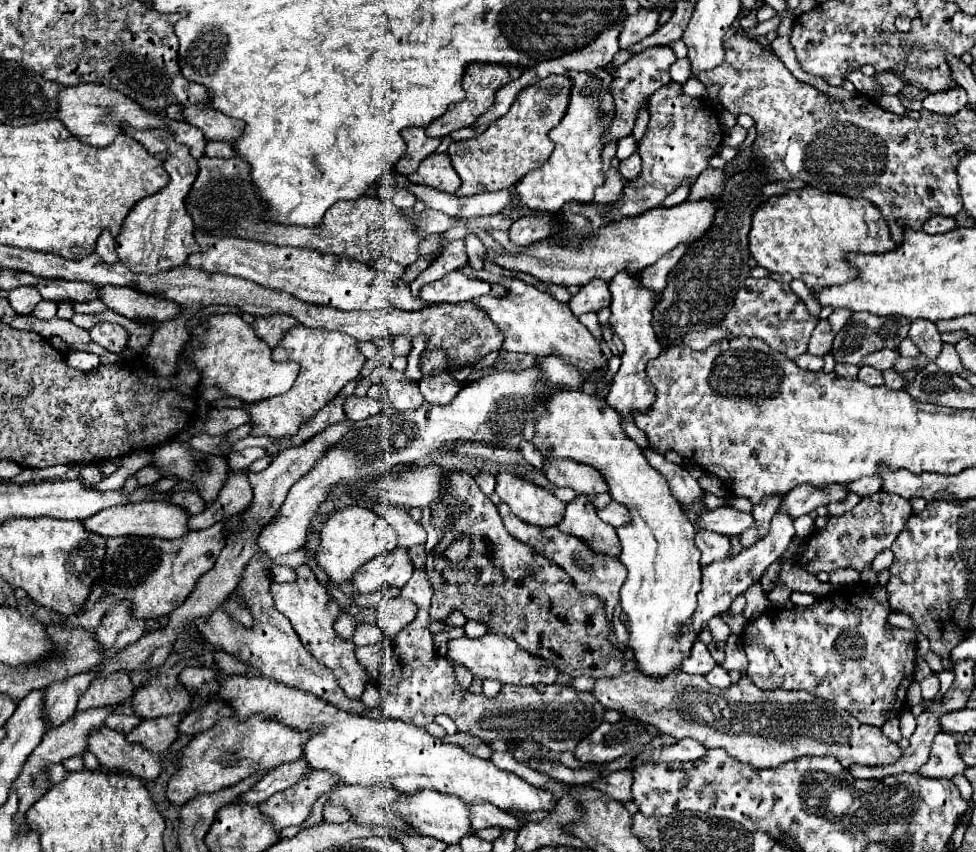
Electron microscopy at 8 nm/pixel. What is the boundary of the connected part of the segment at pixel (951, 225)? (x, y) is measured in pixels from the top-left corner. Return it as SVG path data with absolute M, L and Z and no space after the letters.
M935 215L931 217L925 225L923 225L923 231L927 233L947 233L951 229L955 229L955 217L945 217L945 215Z

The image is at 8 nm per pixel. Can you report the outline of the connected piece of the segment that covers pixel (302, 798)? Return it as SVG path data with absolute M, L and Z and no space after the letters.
M311 771L297 785L275 793L271 799L261 803L261 809L273 819L273 825L277 829L301 825L309 817L315 799L327 793L327 789L331 789L331 785L337 783L339 779L333 773Z

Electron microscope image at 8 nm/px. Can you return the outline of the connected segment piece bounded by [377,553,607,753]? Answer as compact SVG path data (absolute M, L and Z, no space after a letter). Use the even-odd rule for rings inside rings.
M411 555L414 565L413 577L401 587L399 597L417 603L417 617L395 637L389 645L389 659L381 665L381 677L377 687L383 693L383 713L391 719L411 721L413 725L425 727L435 715L445 713L451 717L459 731L475 735L483 741L495 739L523 739L531 737L543 741L551 751L575 751L577 743L585 739L593 729L603 723L605 707L595 699L593 693L579 693L565 685L503 685L503 691L495 699L483 695L469 695L453 675L453 665L437 655L429 633L429 605L434 594L424 564L427 555ZM421 615L421 617L419 617Z

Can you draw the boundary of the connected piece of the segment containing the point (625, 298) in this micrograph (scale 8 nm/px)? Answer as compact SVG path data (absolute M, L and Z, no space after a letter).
M627 269L623 273L617 273L611 279L609 291L613 295L609 323L611 323L613 331L625 343L625 351L621 355L621 367L611 381L611 391L605 397L605 401L619 413L631 415L631 411L647 411L653 405L653 397L655 397L655 387L653 387L653 383L649 383L649 379L645 375L645 365L647 365L647 361L659 357L659 353L661 353L661 345L651 327L651 311L657 305L657 301L655 301L657 291L643 287L639 281L639 273L629 273Z

